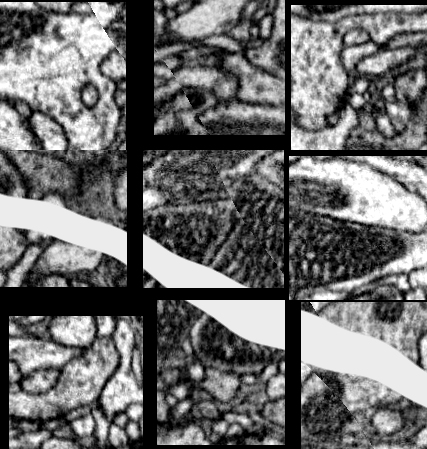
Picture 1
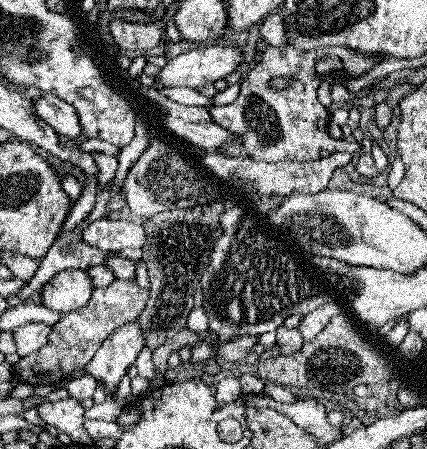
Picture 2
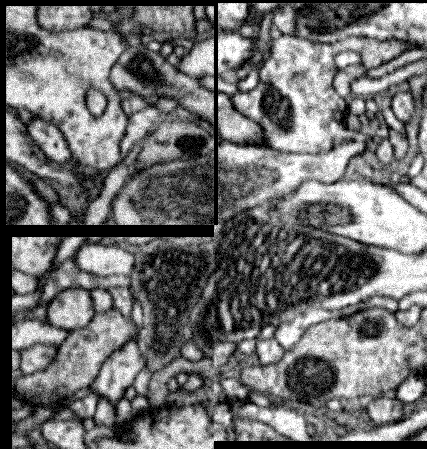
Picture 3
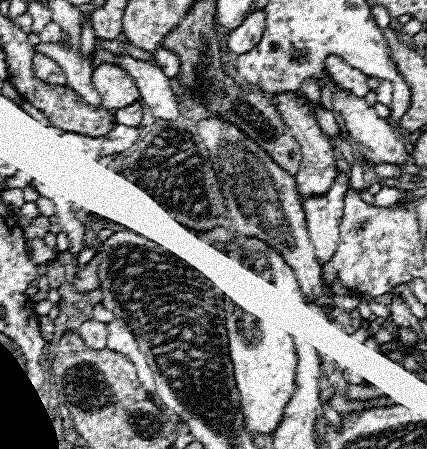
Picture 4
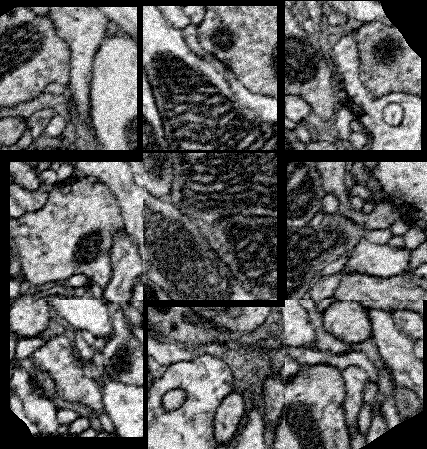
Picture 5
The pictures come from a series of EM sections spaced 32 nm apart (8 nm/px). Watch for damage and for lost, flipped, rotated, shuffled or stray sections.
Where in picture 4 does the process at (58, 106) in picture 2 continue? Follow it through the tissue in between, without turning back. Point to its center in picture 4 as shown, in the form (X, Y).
(242, 39)

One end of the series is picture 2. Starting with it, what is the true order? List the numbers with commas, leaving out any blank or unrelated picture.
2, 3, 5, 1, 4

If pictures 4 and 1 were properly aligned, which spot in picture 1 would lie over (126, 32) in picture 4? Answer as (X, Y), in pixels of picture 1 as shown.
(2, 266)

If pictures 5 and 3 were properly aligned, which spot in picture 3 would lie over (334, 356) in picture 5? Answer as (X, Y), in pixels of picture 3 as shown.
(48, 277)

